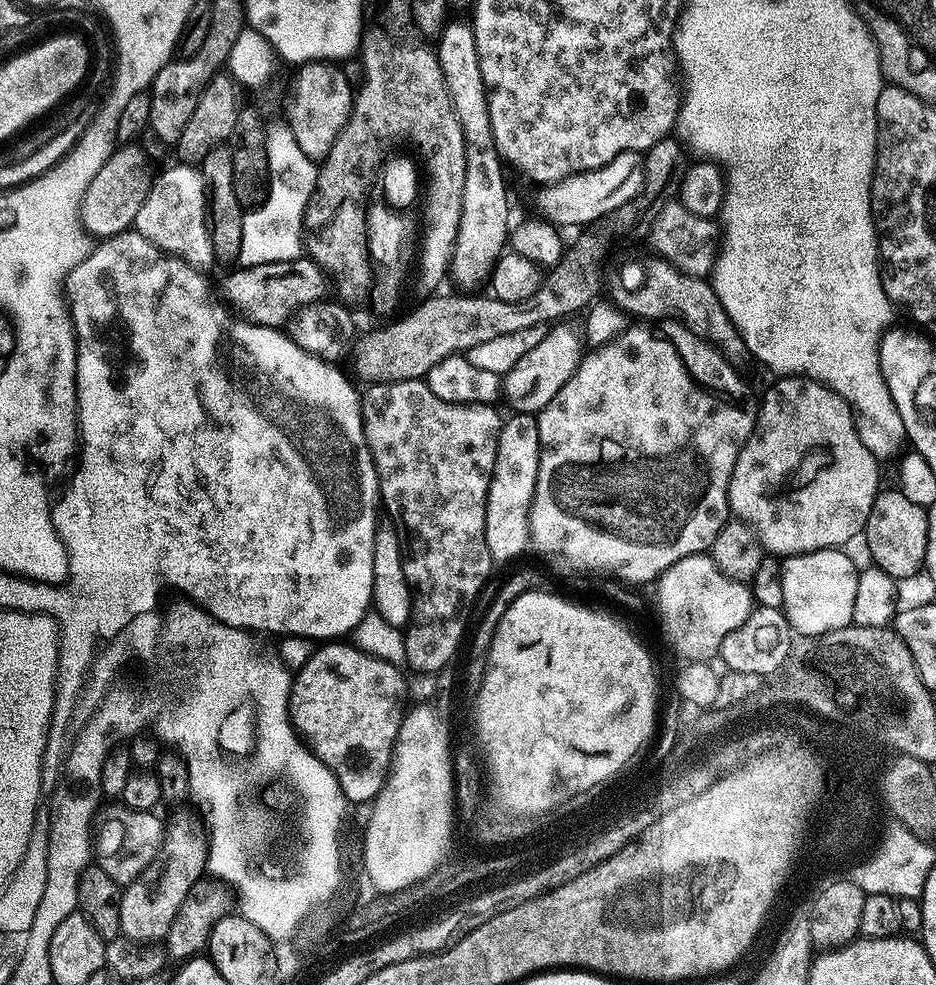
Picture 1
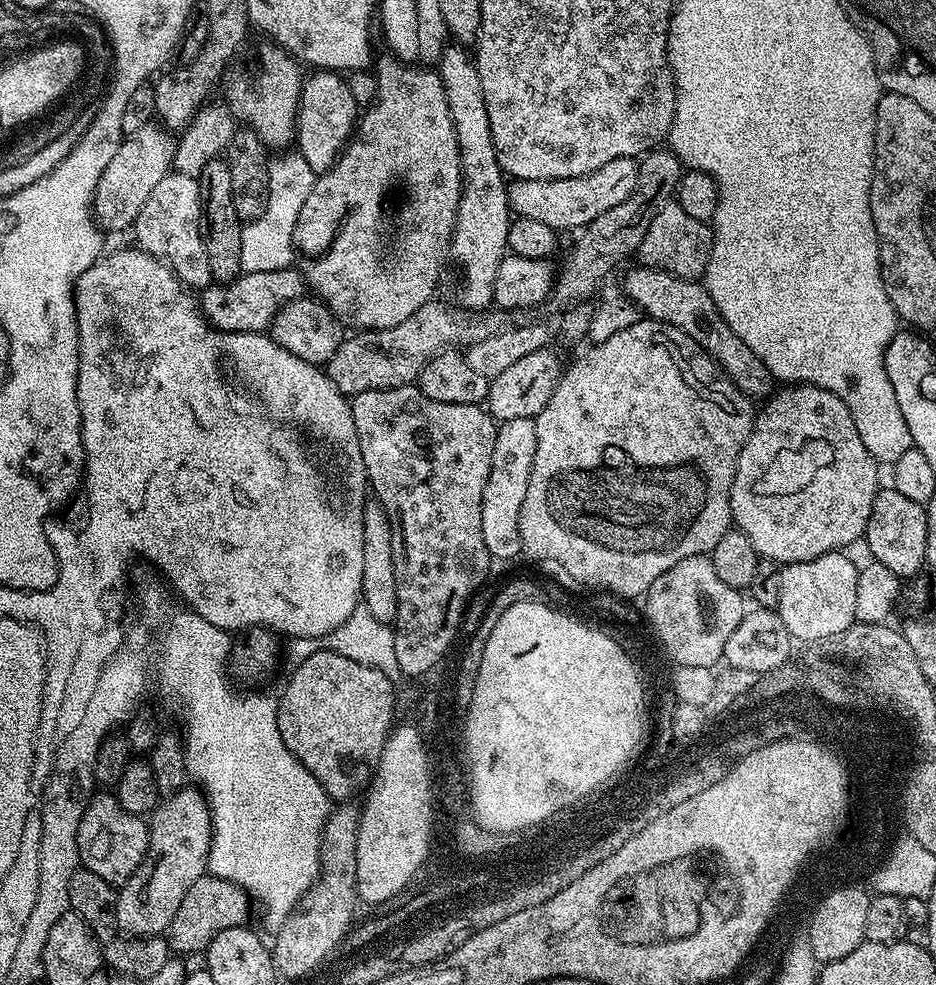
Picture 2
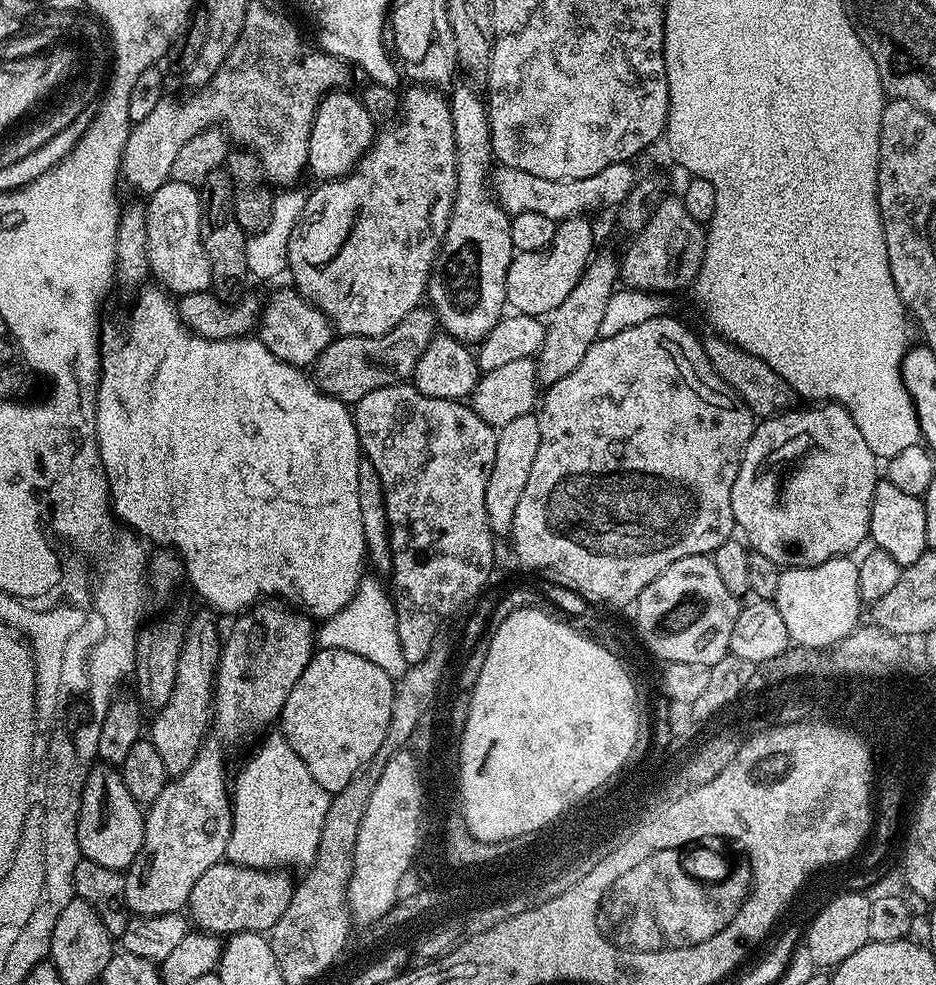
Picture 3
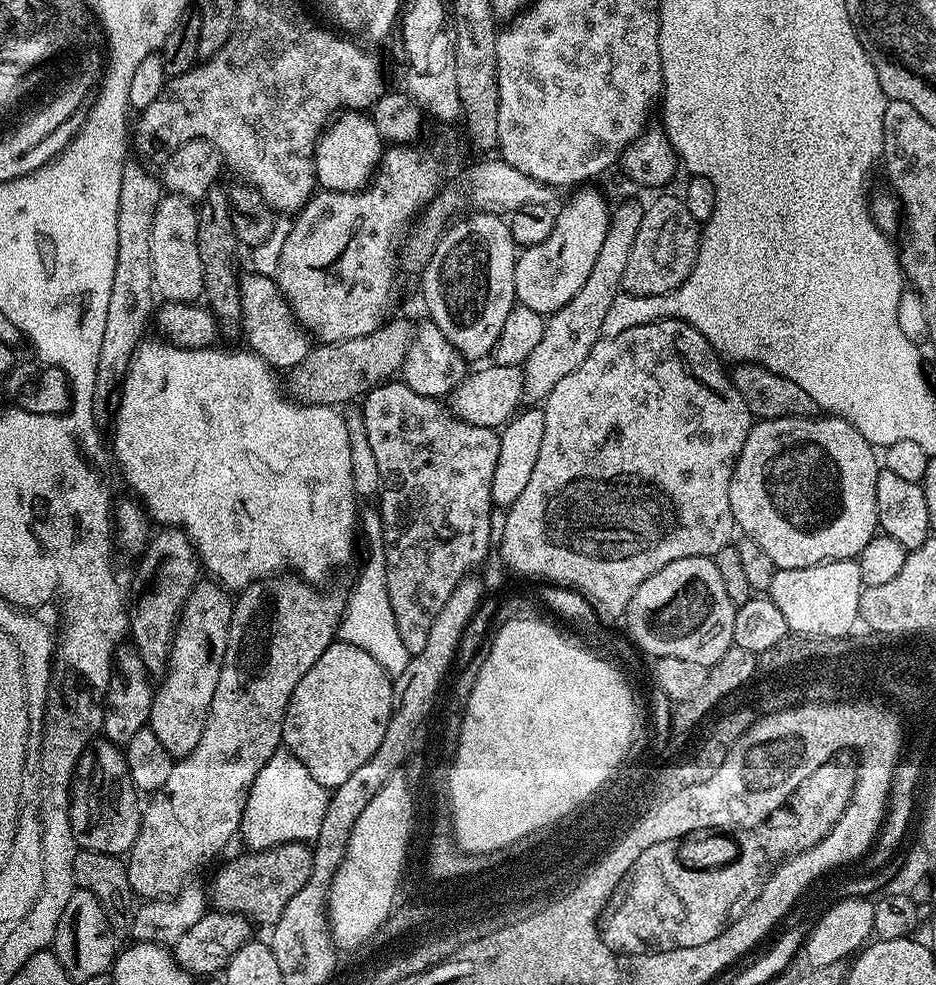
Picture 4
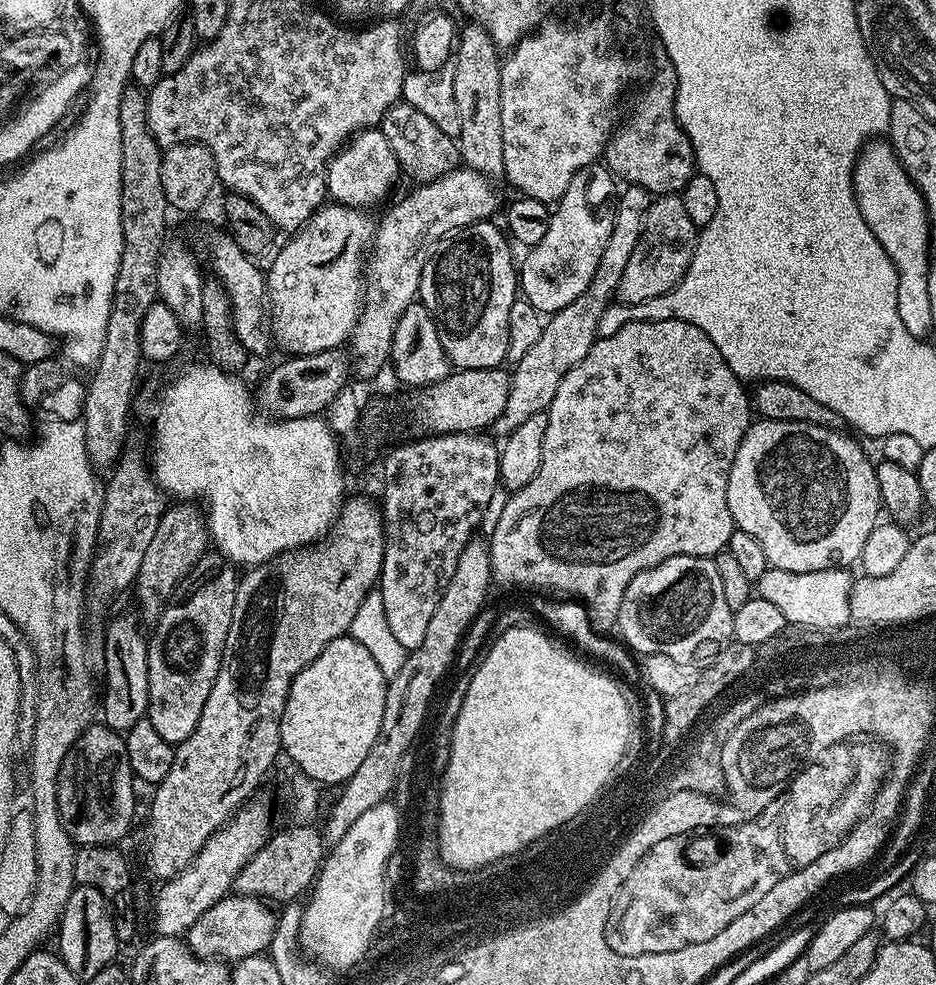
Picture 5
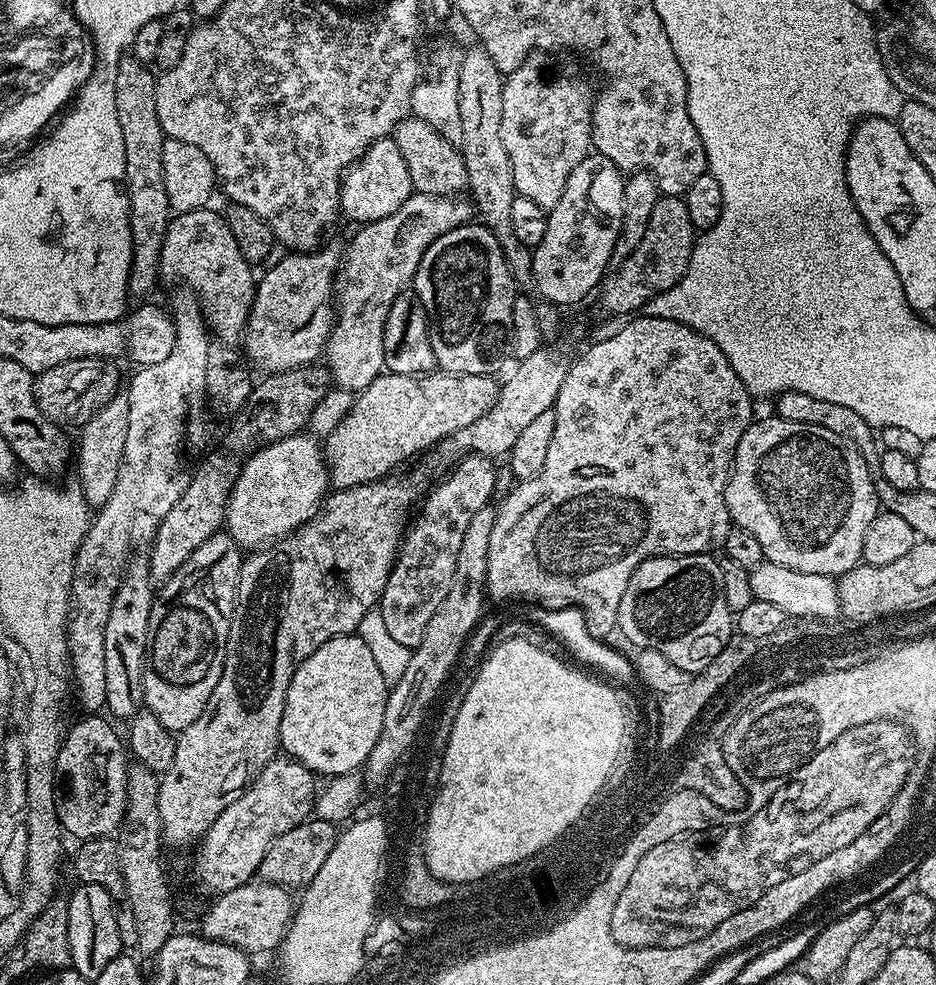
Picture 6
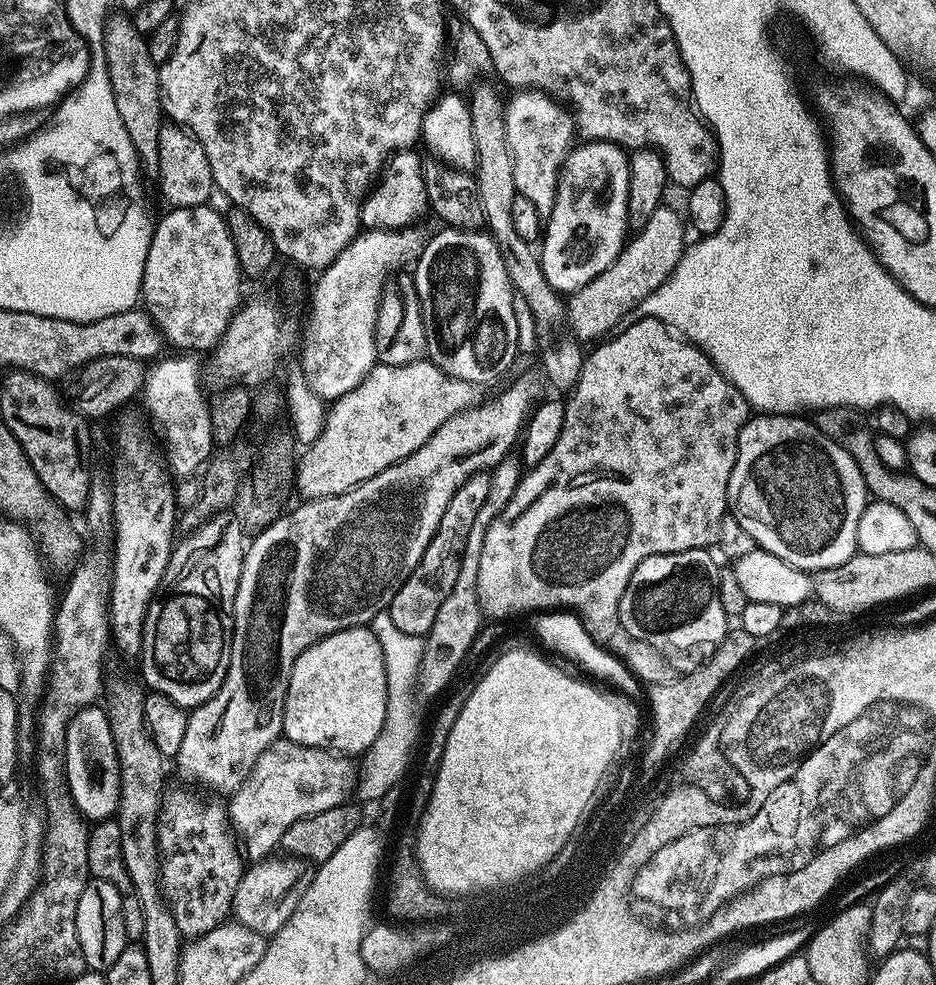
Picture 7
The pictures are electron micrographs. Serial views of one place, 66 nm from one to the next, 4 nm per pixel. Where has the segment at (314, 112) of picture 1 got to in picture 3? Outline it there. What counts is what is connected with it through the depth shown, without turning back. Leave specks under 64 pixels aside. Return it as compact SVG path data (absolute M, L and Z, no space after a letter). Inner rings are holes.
M333 90L320 99L316 107L316 113L312 119L312 129L308 139L308 167L309 173L317 176L317 181L327 182L339 180L341 176L347 176L362 157L368 151L369 145L374 139L374 121L367 110L363 108L363 102L359 95L351 96L348 90Z

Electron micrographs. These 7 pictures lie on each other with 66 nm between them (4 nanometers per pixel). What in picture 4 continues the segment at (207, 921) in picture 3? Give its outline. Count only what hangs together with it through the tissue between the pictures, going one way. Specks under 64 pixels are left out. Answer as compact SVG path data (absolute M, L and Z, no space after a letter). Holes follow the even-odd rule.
M291 843L249 851L246 855L226 861L217 870L210 888L211 907L217 912L234 912L256 926L271 926L286 910L286 902L306 886L312 869L312 849L307 843Z

